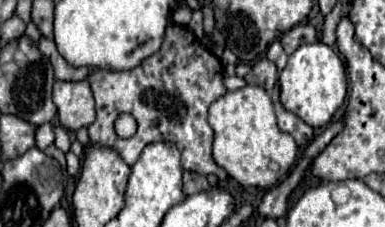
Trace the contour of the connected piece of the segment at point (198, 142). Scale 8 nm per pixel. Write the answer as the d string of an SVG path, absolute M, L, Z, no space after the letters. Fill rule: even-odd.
M171 23L161 49L145 59L139 67L121 73L93 71L89 75L89 85L97 107L97 119L93 125L89 125L91 145L115 149L123 161L133 167L145 145L169 141L181 151L183 169L191 169L199 175L217 175L219 179L229 179L229 175L211 157L213 129L207 123L209 105L227 93L223 79L225 71L219 57L207 49L189 27ZM119 113L131 113L137 119L139 129L135 137L121 139L115 135L113 121Z

